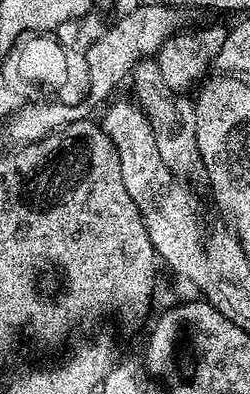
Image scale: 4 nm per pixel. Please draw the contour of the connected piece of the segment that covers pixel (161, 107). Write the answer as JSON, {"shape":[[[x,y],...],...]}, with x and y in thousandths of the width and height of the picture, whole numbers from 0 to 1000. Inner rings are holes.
{"shape":[[[572,147],[532,168],[524,208],[544,226],[540,256],[600,305],[616,365],[632,376],[632,396],[648,396],[648,416],[664,416],[664,426],[680,426],[724,457],[804,449],[816,442],[816,419],[792,386],[792,294],[780,256],[748,236],[680,223],[680,213],[648,203],[648,183],[608,147]]]}

